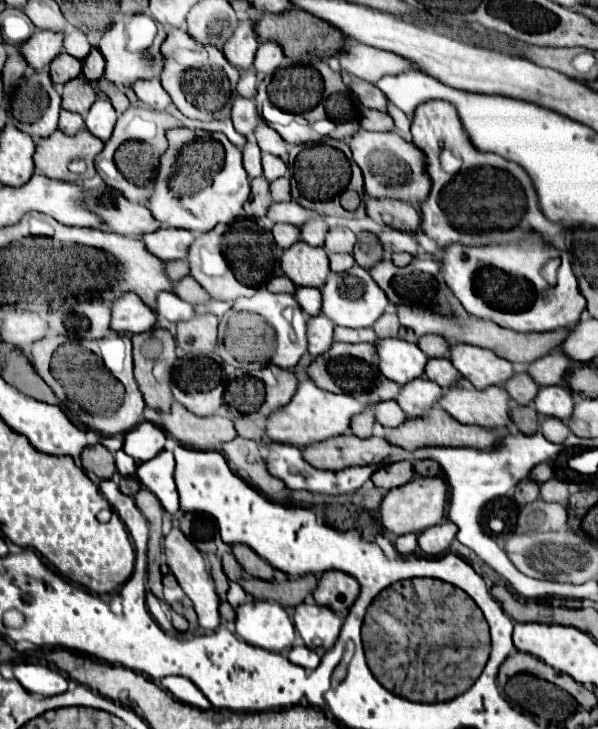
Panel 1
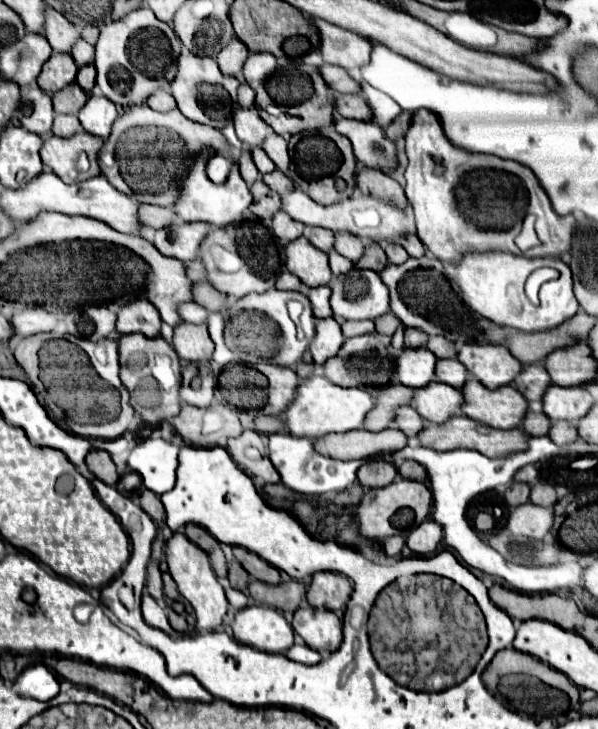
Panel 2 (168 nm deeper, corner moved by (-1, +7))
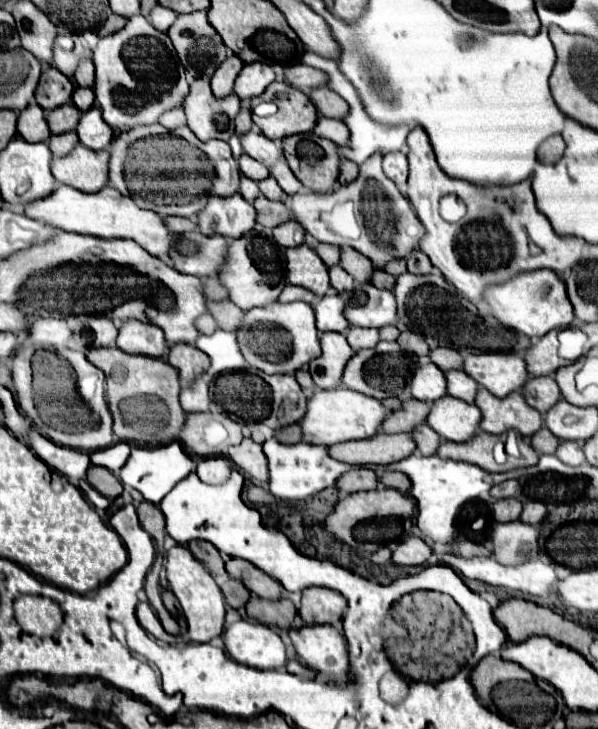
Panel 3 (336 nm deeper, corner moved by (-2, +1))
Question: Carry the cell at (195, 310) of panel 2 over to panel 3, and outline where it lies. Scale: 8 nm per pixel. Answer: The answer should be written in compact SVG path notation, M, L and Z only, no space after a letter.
M203 314L195 320L195 328L201 332L201 334L213 334L217 330L217 324L213 320L211 314Z

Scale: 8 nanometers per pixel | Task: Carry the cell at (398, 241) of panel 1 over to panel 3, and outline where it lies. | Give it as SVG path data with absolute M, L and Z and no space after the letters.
M413 250L407 258L407 270L413 274L429 274L433 266L431 266L431 260L421 250Z

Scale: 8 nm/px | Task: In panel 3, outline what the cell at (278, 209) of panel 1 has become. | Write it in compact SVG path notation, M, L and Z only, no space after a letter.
M373 154L367 158L365 164L359 166L359 176L355 182L347 186L339 186L339 190L333 190L329 194L315 194L315 192L297 192L293 198L293 218L319 242L335 244L335 246L351 246L359 250L361 254L367 254L371 258L375 268L383 268L391 258L407 258L419 244L421 236L425 234L423 224L419 222L415 210L411 208L411 202L399 192L399 188L383 174L381 170L381 158L379 154Z

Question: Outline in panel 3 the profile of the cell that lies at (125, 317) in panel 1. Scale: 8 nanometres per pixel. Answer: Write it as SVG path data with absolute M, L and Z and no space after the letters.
M129 318L123 322L117 346L129 354L145 354L145 356L163 356L165 336L159 326L151 326L151 322L139 322Z

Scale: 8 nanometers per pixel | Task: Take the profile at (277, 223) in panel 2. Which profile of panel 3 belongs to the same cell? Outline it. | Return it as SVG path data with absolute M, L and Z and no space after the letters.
M289 220L289 222L283 222L283 224L273 228L273 238L275 238L275 242L279 246L285 246L285 248L297 246L297 238L295 238L297 230L301 230L301 226L297 222Z

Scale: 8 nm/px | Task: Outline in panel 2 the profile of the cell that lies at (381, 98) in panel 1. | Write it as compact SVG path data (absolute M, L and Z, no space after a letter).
M324 64L318 68L318 72L322 74L324 82L336 90L336 92L348 92L348 94L354 94L358 92L358 84L348 76L348 72L340 66L330 66L330 64Z

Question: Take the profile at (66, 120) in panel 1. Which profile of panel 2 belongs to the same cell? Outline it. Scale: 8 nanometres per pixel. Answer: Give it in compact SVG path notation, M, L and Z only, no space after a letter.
M56 114L54 116L54 126L52 126L52 134L60 136L60 138L70 138L74 134L78 134L82 130L80 120L76 116L66 116L66 114Z

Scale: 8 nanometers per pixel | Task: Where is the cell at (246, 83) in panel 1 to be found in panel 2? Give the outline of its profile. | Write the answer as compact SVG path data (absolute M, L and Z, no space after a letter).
M242 82L240 88L238 88L238 104L242 108L252 108L254 106L254 90L246 82Z

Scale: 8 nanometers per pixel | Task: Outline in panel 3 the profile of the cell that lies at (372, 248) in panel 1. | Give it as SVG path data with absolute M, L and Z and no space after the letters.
M373 270L373 276L371 276L371 282L377 286L377 288L385 288L385 290L393 290L395 286L395 276L387 274L385 270Z

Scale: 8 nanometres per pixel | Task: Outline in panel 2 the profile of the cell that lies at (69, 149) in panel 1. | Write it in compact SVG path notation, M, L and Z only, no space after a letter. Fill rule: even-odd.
M88 132L74 134L68 140L50 136L42 146L42 162L64 182L82 182L100 174L100 168L98 168L100 148L102 148L102 138L90 136ZM82 152L90 160L90 168L86 172L80 172L76 166L76 160Z

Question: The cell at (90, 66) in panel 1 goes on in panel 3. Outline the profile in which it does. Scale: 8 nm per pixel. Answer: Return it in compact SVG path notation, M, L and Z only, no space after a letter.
M77 86L77 88L75 88L75 92L73 92L73 104L75 104L81 112L89 110L89 108L93 106L93 102L95 102L95 94L93 94L91 88L85 88L85 86Z

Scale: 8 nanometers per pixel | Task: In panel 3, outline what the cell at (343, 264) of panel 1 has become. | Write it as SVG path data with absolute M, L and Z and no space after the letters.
M339 264L329 268L329 276L331 276L331 286L333 286L337 292L351 292L351 290L353 290L353 282L355 282L355 280L353 280L351 274L347 274Z

